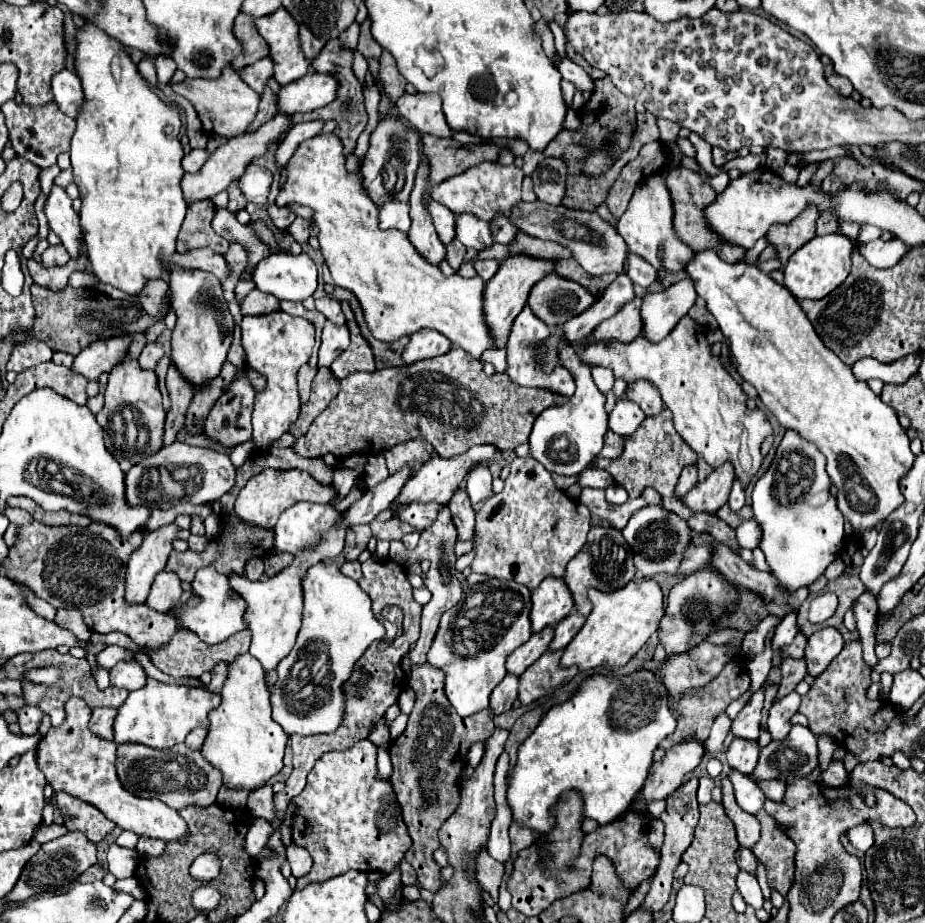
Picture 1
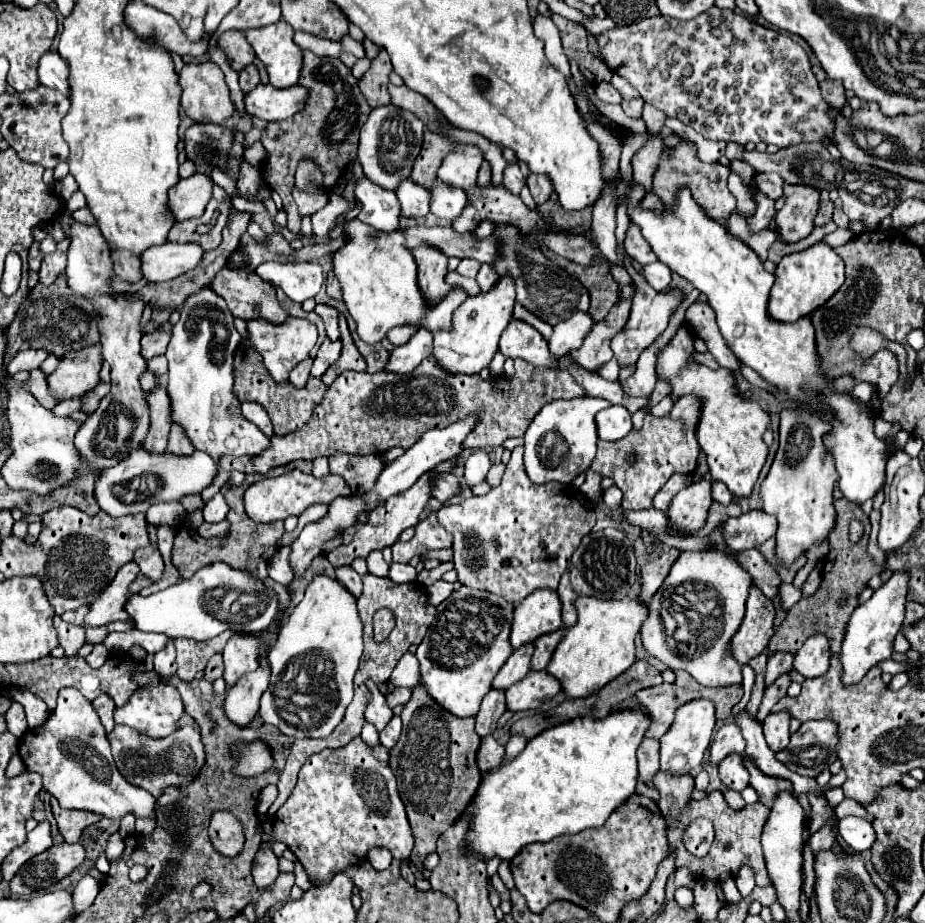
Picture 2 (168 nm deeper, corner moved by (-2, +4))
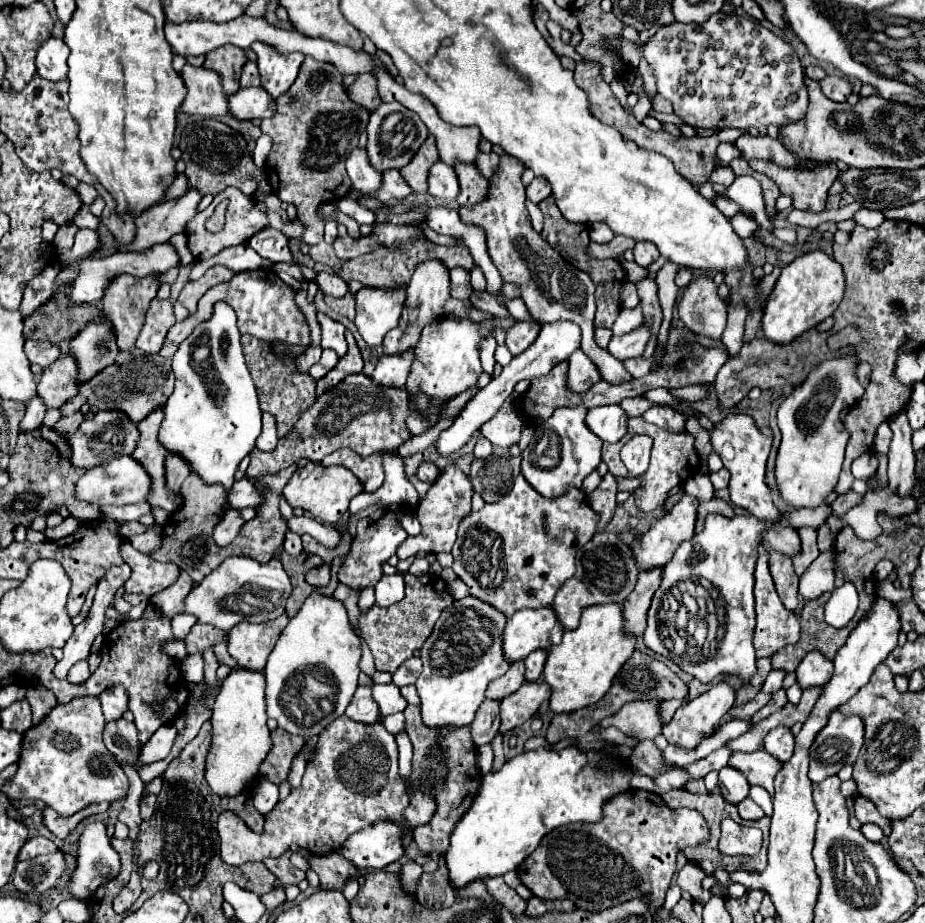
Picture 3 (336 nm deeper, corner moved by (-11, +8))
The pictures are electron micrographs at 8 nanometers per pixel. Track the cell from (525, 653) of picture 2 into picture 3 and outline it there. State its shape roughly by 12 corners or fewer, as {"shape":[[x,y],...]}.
{"shape":[[523,661],[487,687],[487,699],[505,699],[523,683]]}

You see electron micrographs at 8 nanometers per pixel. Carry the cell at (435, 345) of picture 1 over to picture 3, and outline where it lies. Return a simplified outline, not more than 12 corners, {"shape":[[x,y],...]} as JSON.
{"shape":[[413,351],[383,355],[371,375],[381,387],[403,387]]}

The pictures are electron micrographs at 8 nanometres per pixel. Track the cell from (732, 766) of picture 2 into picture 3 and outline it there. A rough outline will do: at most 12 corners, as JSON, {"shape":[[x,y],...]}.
{"shape":[[719,771],[721,797],[739,805],[749,793],[749,783],[731,771]]}

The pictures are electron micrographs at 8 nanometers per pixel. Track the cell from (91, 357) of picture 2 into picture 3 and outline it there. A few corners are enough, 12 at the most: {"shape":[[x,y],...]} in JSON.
{"shape":[[61,355],[43,369],[37,397],[47,409],[77,395],[77,365]]}

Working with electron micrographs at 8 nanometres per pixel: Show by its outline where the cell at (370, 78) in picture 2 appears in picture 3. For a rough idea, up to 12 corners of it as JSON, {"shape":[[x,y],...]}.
{"shape":[[359,75],[349,85],[347,95],[353,103],[375,111],[381,105],[375,95],[375,77]]}

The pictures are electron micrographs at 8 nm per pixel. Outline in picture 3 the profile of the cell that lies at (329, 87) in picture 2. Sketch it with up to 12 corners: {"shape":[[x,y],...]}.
{"shape":[[305,59],[263,119],[271,191],[321,243],[317,207],[351,191],[369,111]]}

